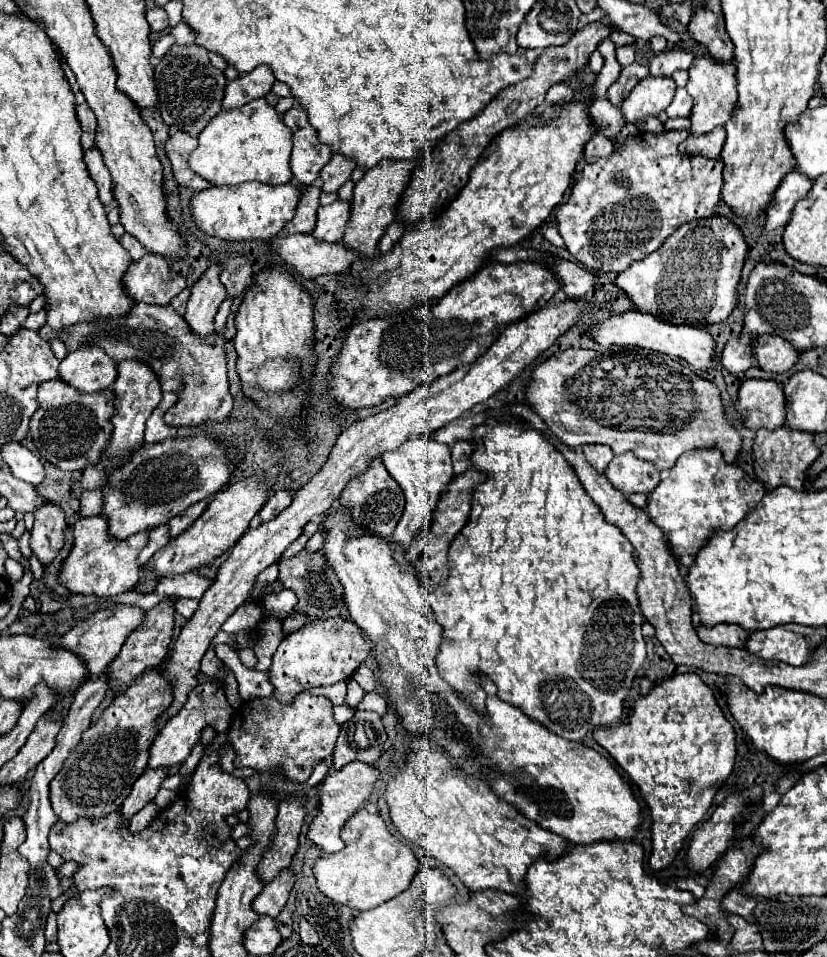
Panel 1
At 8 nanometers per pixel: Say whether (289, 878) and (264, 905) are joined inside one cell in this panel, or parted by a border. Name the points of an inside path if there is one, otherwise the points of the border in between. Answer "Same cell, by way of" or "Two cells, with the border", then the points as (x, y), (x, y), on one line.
Same cell, by way of (264, 902)

